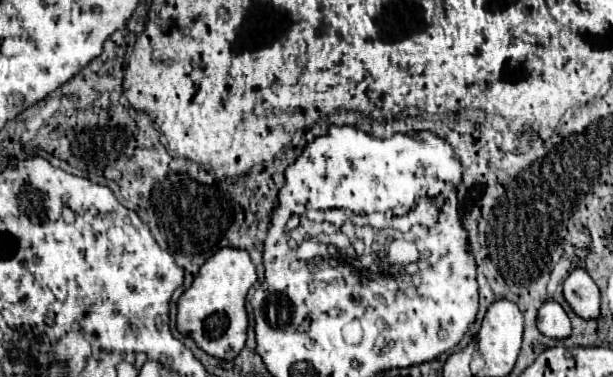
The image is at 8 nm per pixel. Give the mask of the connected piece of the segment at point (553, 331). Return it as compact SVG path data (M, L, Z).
M550 300L538 312L538 330L548 338L564 340L572 334L572 324L564 308L558 302Z

